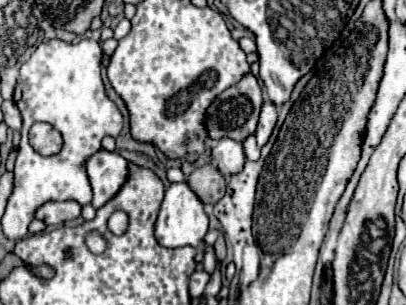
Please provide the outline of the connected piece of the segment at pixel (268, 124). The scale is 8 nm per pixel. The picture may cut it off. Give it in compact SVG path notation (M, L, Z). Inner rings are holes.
M264 100L260 120L258 120L258 130L256 130L258 146L264 146L268 142L274 126L276 126L276 112L278 112L278 108L270 100Z

